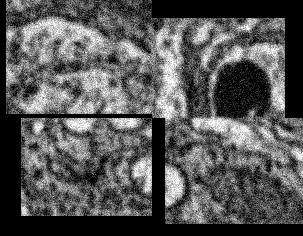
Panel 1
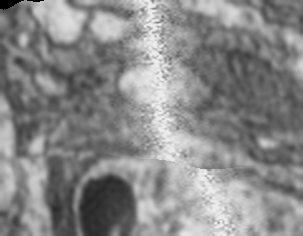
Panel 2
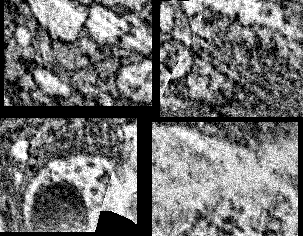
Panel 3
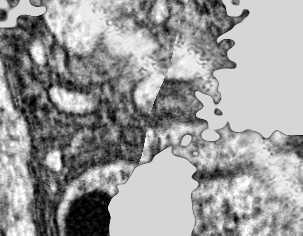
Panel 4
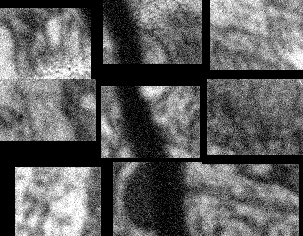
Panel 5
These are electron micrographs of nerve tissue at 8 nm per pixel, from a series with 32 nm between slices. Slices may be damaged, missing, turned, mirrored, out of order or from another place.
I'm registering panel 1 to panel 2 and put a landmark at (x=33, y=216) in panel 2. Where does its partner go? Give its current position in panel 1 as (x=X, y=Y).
(x=168, y=102)

